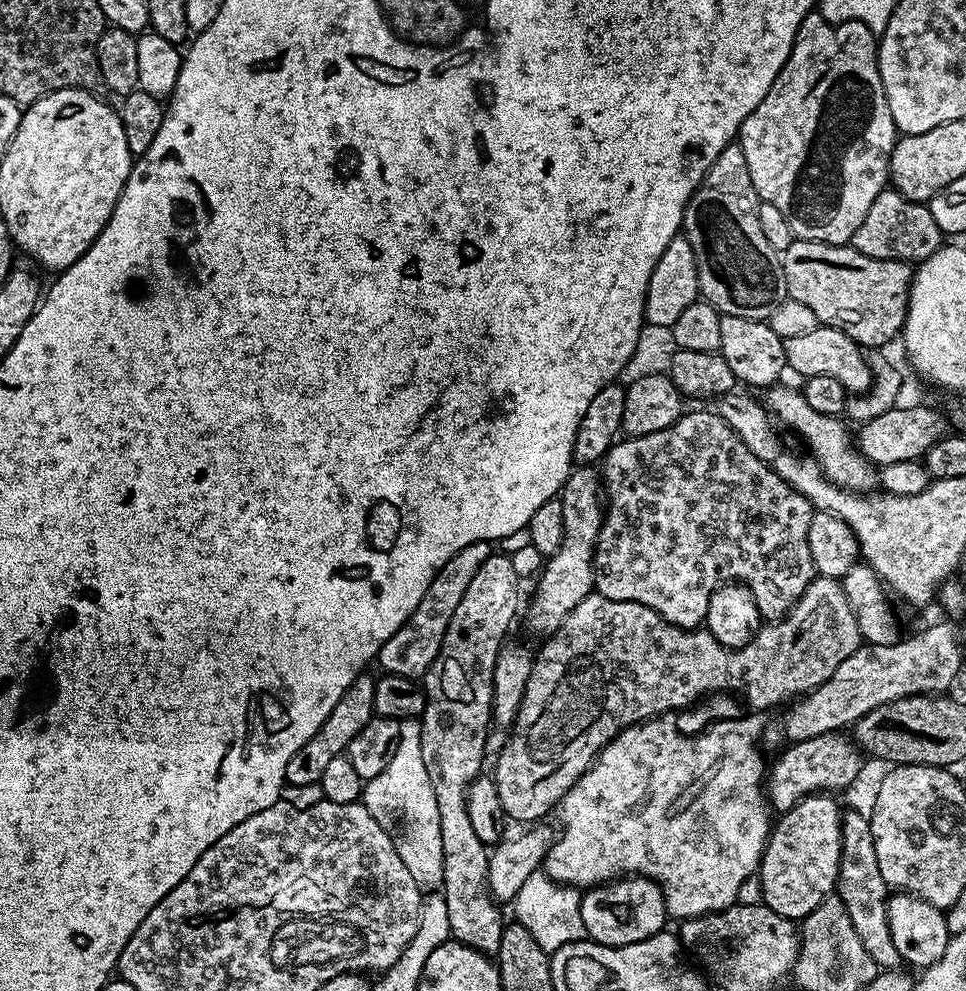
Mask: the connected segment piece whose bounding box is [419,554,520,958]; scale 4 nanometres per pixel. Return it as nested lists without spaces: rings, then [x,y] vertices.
[[[508,554],[490,555],[482,566],[478,566],[478,574],[470,578],[470,586],[466,586],[466,594],[462,594],[462,602],[458,602],[458,610],[454,610],[450,626],[446,626],[446,634],[434,662],[422,677],[424,714],[419,717],[423,763],[426,775],[430,777],[430,786],[434,789],[434,798],[438,798],[438,822],[442,822],[442,894],[446,898],[446,914],[450,914],[451,939],[489,958],[495,957],[500,948],[506,919],[500,913],[501,905],[493,900],[488,888],[490,848],[478,838],[470,824],[467,794],[469,786],[483,769],[480,767],[484,764],[484,747],[488,744],[488,728],[492,724],[492,675],[506,638],[504,634],[516,616],[516,603],[520,600],[520,588],[516,584],[520,585]]]

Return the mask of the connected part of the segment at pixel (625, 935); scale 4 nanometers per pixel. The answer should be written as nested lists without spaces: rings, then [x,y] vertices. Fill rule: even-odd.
[[[625,876],[606,884],[587,889],[580,897],[582,922],[588,931],[587,939],[611,948],[621,948],[630,942],[642,942],[665,927],[668,916],[660,885],[645,876]]]

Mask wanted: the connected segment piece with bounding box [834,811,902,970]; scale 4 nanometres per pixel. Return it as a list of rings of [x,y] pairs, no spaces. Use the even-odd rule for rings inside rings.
[[[845,811],[840,817],[842,850],[840,851],[840,876],[836,880],[835,895],[842,898],[842,906],[854,922],[858,938],[862,938],[862,947],[870,958],[874,958],[877,969],[900,968],[902,961],[890,936],[888,921],[888,898],[890,889],[878,870],[878,854],[874,854],[874,834],[869,817],[860,812]]]

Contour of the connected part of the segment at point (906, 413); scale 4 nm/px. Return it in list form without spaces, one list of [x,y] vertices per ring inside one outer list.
[[[897,406],[870,418],[859,425],[860,433],[855,433],[854,443],[873,466],[883,466],[890,462],[920,460],[949,431],[950,424],[940,412],[932,408],[903,408]]]

